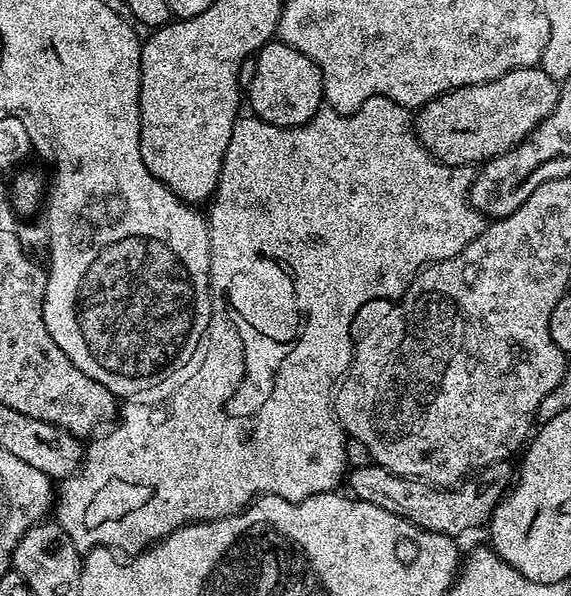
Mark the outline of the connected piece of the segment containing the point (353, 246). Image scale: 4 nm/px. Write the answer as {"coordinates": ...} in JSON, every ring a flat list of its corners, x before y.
{"coordinates":[[373,97,363,103,352,115,345,117,340,115,334,109,323,107,319,109,316,116,308,123,296,125,293,129,285,129,279,125,273,125,267,121,261,121,259,117,253,115,239,116,232,127,232,139,228,143,228,151,222,160,222,170,220,171,220,179,218,186,214,192,212,200,209,202,208,208,208,224,210,227,210,305,214,308,214,330,212,330,212,344,210,345,210,354,206,365,202,365,202,373,198,373,198,377,194,377,194,381,190,381,190,385,186,385,186,389,182,389,182,394,178,397,178,402,174,404,174,414,164,415,151,409,147,403,141,405,126,405,121,406,120,412,113,422,112,427,107,428,97,439,91,440,84,449,84,460,82,468,65,482,66,485,57,490,56,493,56,520,59,525,64,527,64,531,68,531,68,535,72,539,72,543,80,551,89,551,99,547,105,547,115,551,127,549,127,554,133,555,151,545,156,541,162,540,172,531,176,531,185,525,194,525,197,521,215,521,221,517,230,517,234,513,245,509,255,497,267,493,268,495,276,495,280,499,288,499,289,501,303,501,312,495,320,495,321,493,333,493,339,488,338,484,343,484,344,478,348,473,346,464,346,438,342,425,338,422,338,418,334,415,334,407,332,404,332,394,335,392,336,386,341,382,346,375,346,370,350,367,350,361,354,357,354,339,350,336,350,328,354,322,354,317,360,311,360,307,364,307,364,303,369,301,389,301,391,299,401,298,402,294,410,288,410,284,414,282,414,278,426,268,427,265,435,261,443,261,444,259,452,259,460,251,464,251,464,247,468,247,468,243,472,243,472,239,476,239,483,231,485,231,488,221,482,214,477,213,470,205,470,182,472,173,469,168,460,165,443,165,434,156,427,151,418,141,418,134,414,132,412,124,411,110,405,109,400,103,396,103,387,97]]}

